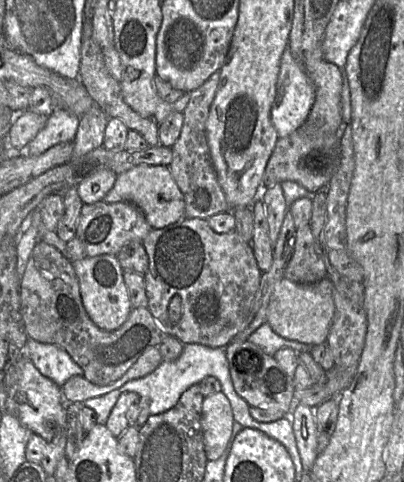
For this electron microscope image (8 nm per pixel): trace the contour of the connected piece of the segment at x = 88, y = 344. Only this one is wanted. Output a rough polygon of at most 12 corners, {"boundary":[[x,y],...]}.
{"boundary":[[40,240],[21,278],[29,338],[97,386],[169,336],[147,308],[117,330],[83,306],[72,261]]}

